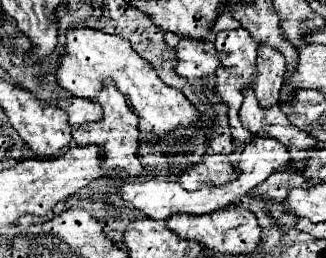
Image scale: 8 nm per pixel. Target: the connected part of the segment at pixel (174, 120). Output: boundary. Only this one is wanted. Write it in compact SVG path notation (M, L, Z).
M87 26L69 28L67 30L67 50L59 60L59 68L55 72L57 84L79 98L93 100L97 92L103 86L105 78L111 78L115 86L121 90L121 94L129 100L133 112L139 116L139 130L143 134L149 134L151 138L157 138L161 134L167 134L175 130L177 126L195 126L199 112L195 106L177 90L161 82L157 72L149 66L147 60L143 60L125 38L111 36L101 30L93 30Z

